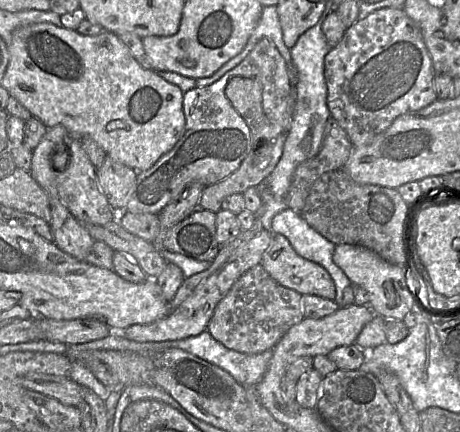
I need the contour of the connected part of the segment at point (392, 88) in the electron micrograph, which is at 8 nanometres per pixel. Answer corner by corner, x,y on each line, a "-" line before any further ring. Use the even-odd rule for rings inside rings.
382,8
362,15
348,28
341,41
324,59
327,106
330,115
346,132
353,147
367,145
393,121
408,112
418,111
437,99
434,70
419,26
400,8

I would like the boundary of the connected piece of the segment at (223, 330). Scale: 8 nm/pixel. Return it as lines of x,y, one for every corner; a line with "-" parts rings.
259,263
246,271
217,304
207,330
226,348
245,354
272,350
284,334
304,319
302,295
276,282

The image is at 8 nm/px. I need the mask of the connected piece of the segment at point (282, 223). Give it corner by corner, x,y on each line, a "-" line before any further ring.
287,208
277,213
271,223
273,234
281,234
301,257
324,267
330,274
336,289
334,301
341,303
344,289
350,279
333,261
335,244
313,229
301,214

